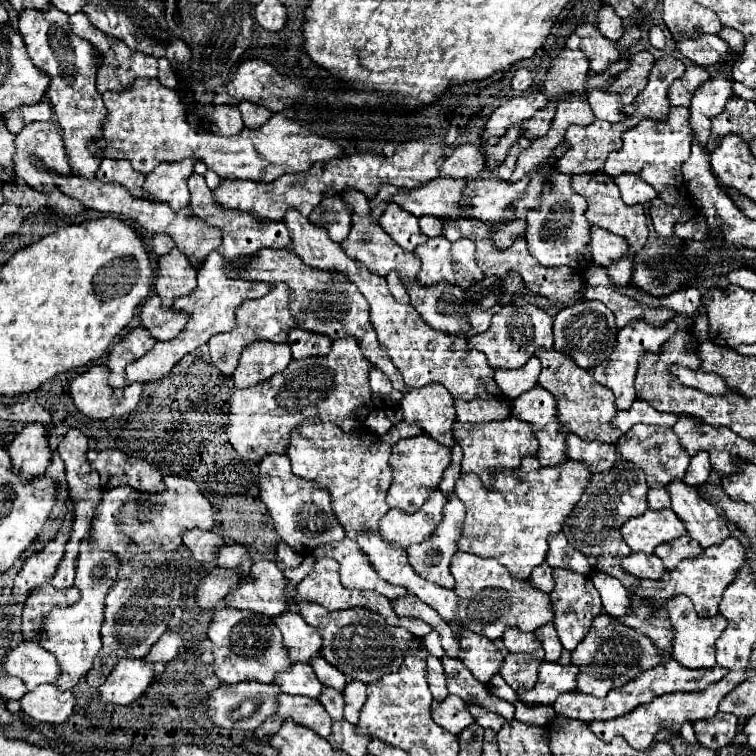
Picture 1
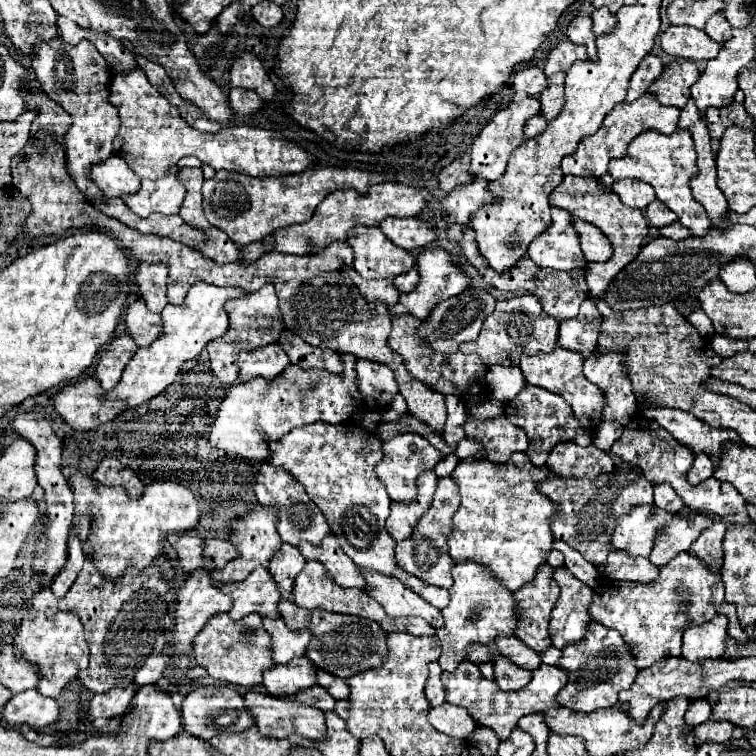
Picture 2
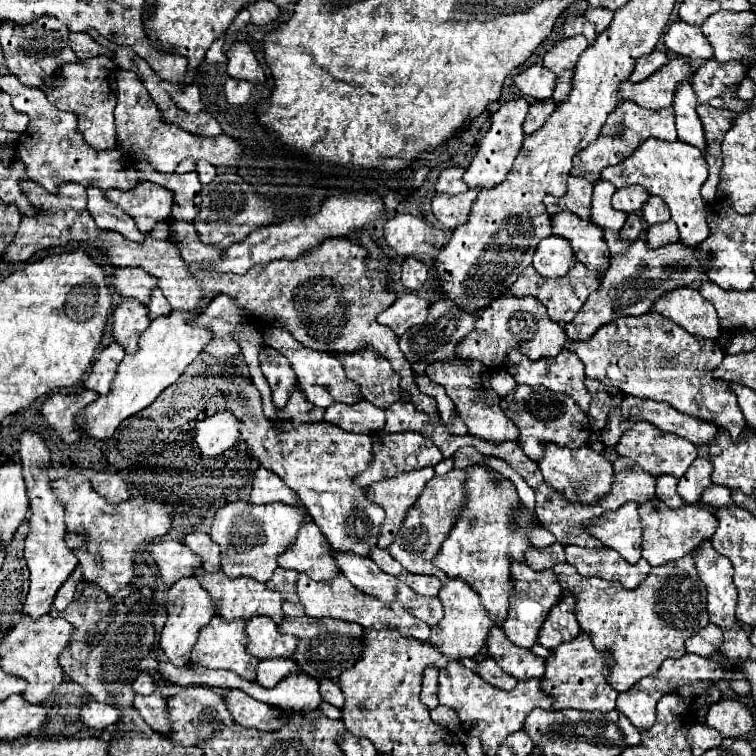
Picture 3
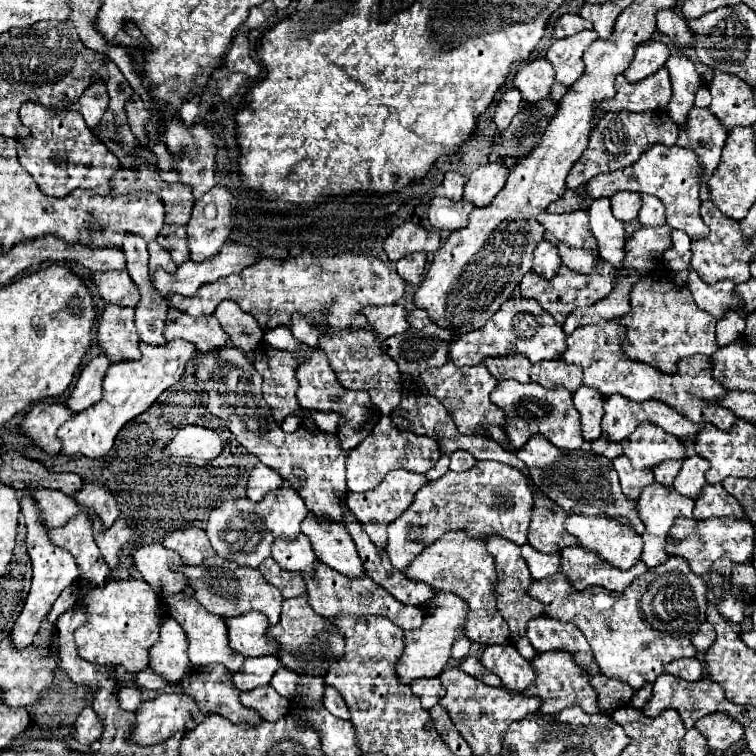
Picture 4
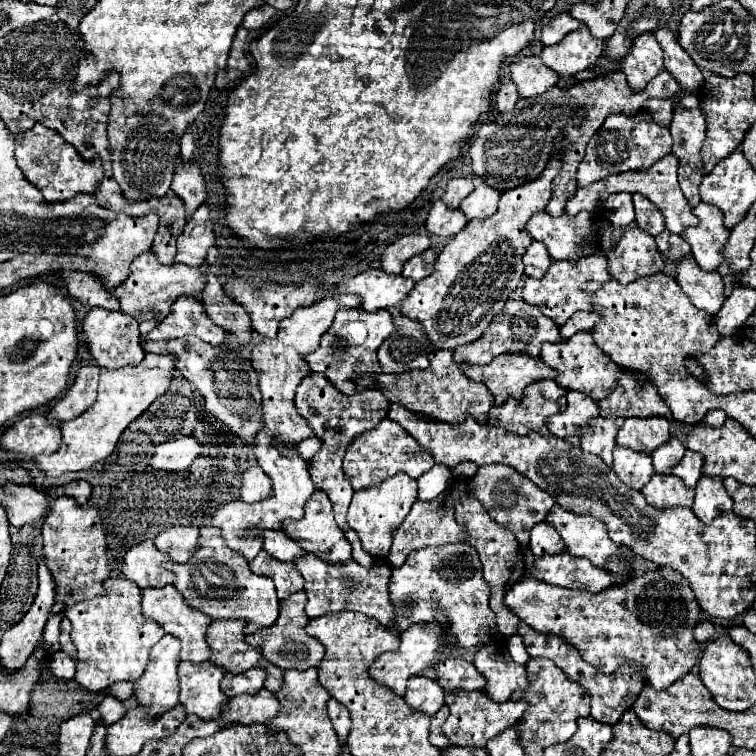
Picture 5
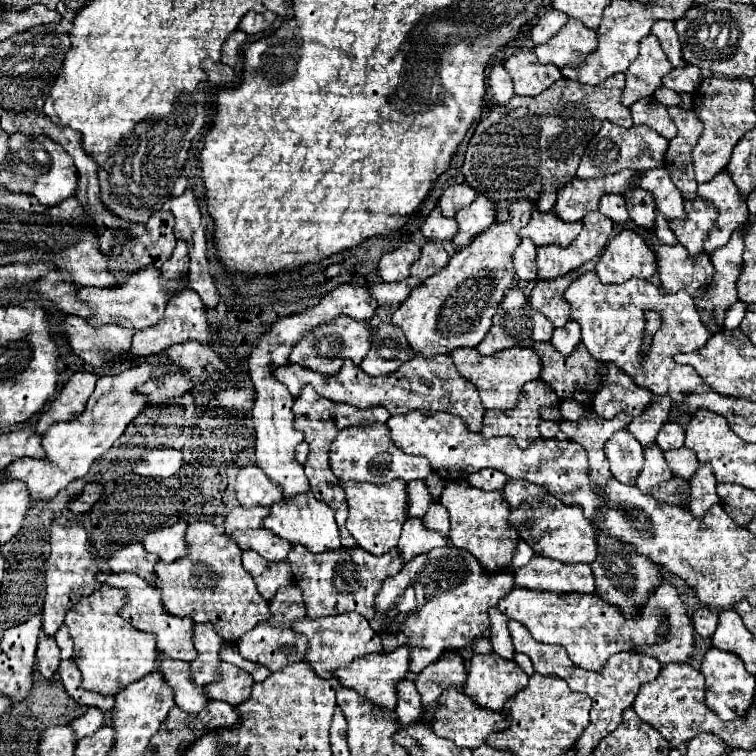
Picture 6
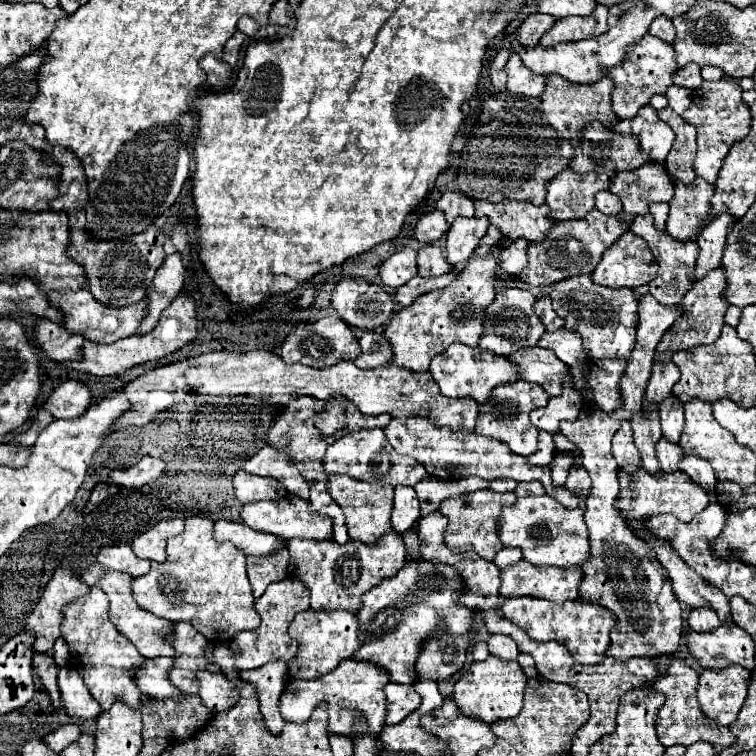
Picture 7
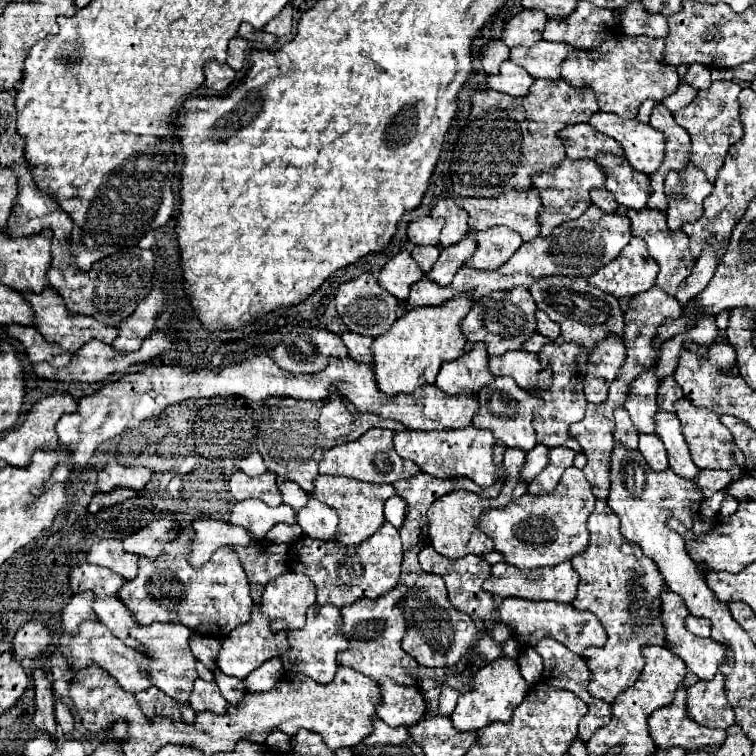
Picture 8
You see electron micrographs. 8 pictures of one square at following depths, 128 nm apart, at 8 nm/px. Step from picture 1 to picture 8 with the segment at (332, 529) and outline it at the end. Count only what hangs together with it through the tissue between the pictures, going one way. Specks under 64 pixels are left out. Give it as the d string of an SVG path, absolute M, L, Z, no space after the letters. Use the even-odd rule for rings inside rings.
M238 470L230 476L230 492L236 500L260 498L268 506L278 506L282 502L280 490L276 486L276 476L270 472L264 472L264 474L252 478Z

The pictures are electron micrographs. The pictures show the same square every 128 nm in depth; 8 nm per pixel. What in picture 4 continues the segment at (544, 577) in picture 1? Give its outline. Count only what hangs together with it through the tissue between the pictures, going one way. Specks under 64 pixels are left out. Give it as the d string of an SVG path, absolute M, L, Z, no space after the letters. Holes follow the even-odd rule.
M496 534L486 536L484 542L486 542L486 548L488 548L488 554L494 558L494 564L496 564L496 574L498 574L498 582L496 582L496 602L498 602L500 614L508 622L510 632L512 632L512 638L524 636L526 634L528 620L532 620L536 616L542 616L544 608L542 608L542 604L538 604L534 598L530 598L526 594L528 584L532 582L532 576L530 576L530 570L528 570L524 558L520 556L520 546L512 544L510 540L504 540L502 536L496 536Z

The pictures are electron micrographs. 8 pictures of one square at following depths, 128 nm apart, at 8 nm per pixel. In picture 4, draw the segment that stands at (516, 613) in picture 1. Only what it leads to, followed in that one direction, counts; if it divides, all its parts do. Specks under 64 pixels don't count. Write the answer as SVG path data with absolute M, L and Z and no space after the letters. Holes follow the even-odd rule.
M442 592L436 596L438 608L424 618L424 624L418 630L404 632L404 652L396 664L396 674L402 684L410 684L416 678L424 676L440 676L442 668L448 664L450 648L454 644L456 634L464 634L468 606L462 598L452 596L450 592Z

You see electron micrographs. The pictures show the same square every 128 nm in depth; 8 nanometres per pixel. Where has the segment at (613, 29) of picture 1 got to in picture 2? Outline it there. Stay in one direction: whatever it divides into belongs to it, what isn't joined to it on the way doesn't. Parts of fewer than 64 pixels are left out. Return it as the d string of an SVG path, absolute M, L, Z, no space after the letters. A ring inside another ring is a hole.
M600 8L600 10L594 10L592 12L592 22L594 22L594 34L596 36L602 36L602 34L608 34L616 20L614 20L614 14L610 14L608 8Z

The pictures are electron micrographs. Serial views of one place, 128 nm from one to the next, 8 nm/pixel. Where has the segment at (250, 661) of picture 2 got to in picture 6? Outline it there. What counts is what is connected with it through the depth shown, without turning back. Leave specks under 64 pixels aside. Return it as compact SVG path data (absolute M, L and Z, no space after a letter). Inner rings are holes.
M98 572L98 582L100 584L108 584L112 588L120 588L126 592L126 604L120 610L120 616L124 620L128 620L134 628L154 634L156 636L156 650L174 658L174 660L184 660L184 662L192 662L196 658L196 650L192 644L192 630L194 630L194 622L188 618L178 618L178 616L170 616L164 612L162 600L160 600L160 590L148 586L140 576L136 574L114 574L114 572Z

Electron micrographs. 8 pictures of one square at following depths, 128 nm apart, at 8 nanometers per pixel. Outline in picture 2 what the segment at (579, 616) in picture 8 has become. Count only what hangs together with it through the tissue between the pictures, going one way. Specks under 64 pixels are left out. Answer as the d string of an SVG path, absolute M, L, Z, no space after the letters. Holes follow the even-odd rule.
M680 552L680 556L662 566L658 578L648 584L602 580L594 588L588 614L594 622L618 630L628 644L628 650L636 658L636 668L644 670L664 658L680 656L684 628L712 620L722 602L724 584L720 576L706 568L702 560L696 560L688 552Z

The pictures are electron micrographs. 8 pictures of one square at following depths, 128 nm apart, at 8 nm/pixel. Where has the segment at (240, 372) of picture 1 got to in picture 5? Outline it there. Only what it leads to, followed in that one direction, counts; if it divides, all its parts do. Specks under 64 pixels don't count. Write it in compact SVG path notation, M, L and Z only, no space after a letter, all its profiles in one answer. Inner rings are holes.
M338 294L338 296L320 298L312 306L296 308L296 312L290 318L280 320L278 336L274 340L264 338L252 348L250 360L254 370L258 372L258 384L262 394L262 420L264 420L264 428L256 434L256 440L254 440L254 456L260 468L272 478L274 496L256 504L244 504L242 500L228 502L212 518L212 526L222 530L226 544L234 548L236 552L240 552L246 560L252 560L252 556L256 556L262 550L264 530L278 530L280 522L288 518L290 520L302 518L304 504L316 490L308 474L308 462L304 462L300 456L282 456L278 452L278 446L280 444L296 446L304 438L314 436L312 428L308 428L308 422L296 412L296 406L294 406L296 388L300 380L310 374L310 368L302 356L318 348L320 336L332 326L332 320L338 310L360 308L360 306L362 306L362 300L356 294Z

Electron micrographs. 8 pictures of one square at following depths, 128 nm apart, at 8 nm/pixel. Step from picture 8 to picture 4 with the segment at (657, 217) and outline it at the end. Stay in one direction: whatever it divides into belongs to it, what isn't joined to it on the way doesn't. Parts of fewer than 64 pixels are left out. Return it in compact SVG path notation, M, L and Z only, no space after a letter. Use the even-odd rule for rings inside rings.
M688 270L688 290L694 296L694 302L704 312L710 312L716 318L722 318L726 310L738 308L738 300L734 296L732 280L718 280L716 284L704 282L696 270Z

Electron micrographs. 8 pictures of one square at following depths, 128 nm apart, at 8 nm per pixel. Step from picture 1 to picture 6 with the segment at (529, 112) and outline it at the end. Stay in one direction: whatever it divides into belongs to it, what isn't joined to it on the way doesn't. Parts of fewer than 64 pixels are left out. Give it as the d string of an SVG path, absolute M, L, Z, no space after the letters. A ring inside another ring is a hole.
M502 60L494 62L492 72L490 72L490 88L494 92L494 100L496 102L508 102L514 96L512 90L512 80L508 76L508 72L502 66ZM478 196L470 206L456 212L454 218L458 222L458 234L452 238L452 246L454 250L466 248L476 234L488 230L494 224L494 202L488 202L486 196Z

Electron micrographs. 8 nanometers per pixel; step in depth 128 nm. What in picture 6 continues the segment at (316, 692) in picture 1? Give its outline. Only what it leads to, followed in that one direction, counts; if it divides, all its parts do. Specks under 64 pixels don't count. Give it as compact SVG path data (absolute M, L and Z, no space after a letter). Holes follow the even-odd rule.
M224 662L220 664L218 674L220 674L220 680L204 686L204 690L208 692L208 700L222 700L232 706L248 700L252 684L254 684L250 674L246 674L244 670L232 664L224 664Z

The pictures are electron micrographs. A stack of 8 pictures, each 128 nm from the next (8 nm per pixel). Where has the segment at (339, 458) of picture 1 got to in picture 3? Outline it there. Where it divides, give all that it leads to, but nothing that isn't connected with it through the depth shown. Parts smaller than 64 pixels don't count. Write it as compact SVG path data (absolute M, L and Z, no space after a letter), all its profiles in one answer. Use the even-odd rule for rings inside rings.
M232 360L228 372L214 368L212 374L216 376L216 386L226 398L226 408L240 420L240 438L248 444L250 452L260 460L260 464L274 474L278 474L290 490L296 492L300 502L306 506L308 514L316 522L320 530L324 530L326 540L334 550L350 550L360 556L368 556L370 548L376 546L376 536L380 532L380 524L384 520L384 510L378 504L372 504L366 496L366 488L358 488L352 484L352 478L366 470L366 466L372 460L372 440L368 434L354 434L346 432L334 424L326 422L314 422L314 424L300 424L300 428L294 428L290 432L274 428L274 424L262 414L262 398L256 386L252 384L248 370L242 368L240 360Z

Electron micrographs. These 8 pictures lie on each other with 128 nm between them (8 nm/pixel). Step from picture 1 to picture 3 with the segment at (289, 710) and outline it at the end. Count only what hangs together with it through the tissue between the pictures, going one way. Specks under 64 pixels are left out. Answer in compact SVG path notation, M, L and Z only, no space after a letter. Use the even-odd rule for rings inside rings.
M230 690L228 694L222 694L222 698L238 726L256 730L278 730L282 726L284 712L270 704L258 702L240 690Z

